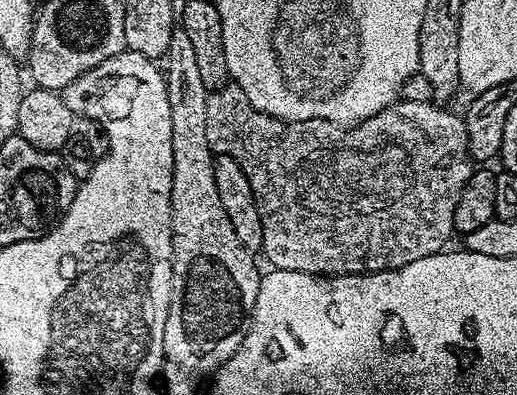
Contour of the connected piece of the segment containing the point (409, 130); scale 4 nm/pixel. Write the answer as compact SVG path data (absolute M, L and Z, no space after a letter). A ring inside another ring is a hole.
M234 83L223 85L221 89L209 92L206 103L206 139L210 143L213 154L234 159L242 171L246 171L246 179L250 179L250 191L254 191L256 206L262 219L262 253L268 256L268 265L273 269L286 271L302 271L303 273L319 273L321 275L339 275L342 273L377 273L387 269L401 269L406 263L414 263L417 259L426 259L426 255L434 255L445 248L444 245L454 237L454 207L458 207L458 195L462 195L462 187L474 172L474 162L468 153L468 136L466 123L459 112L451 113L448 107L432 101L396 101L390 107L378 111L378 115L370 115L365 121L348 127L335 125L326 119L306 119L305 121L279 121L277 117L258 111L246 99L246 95Z

